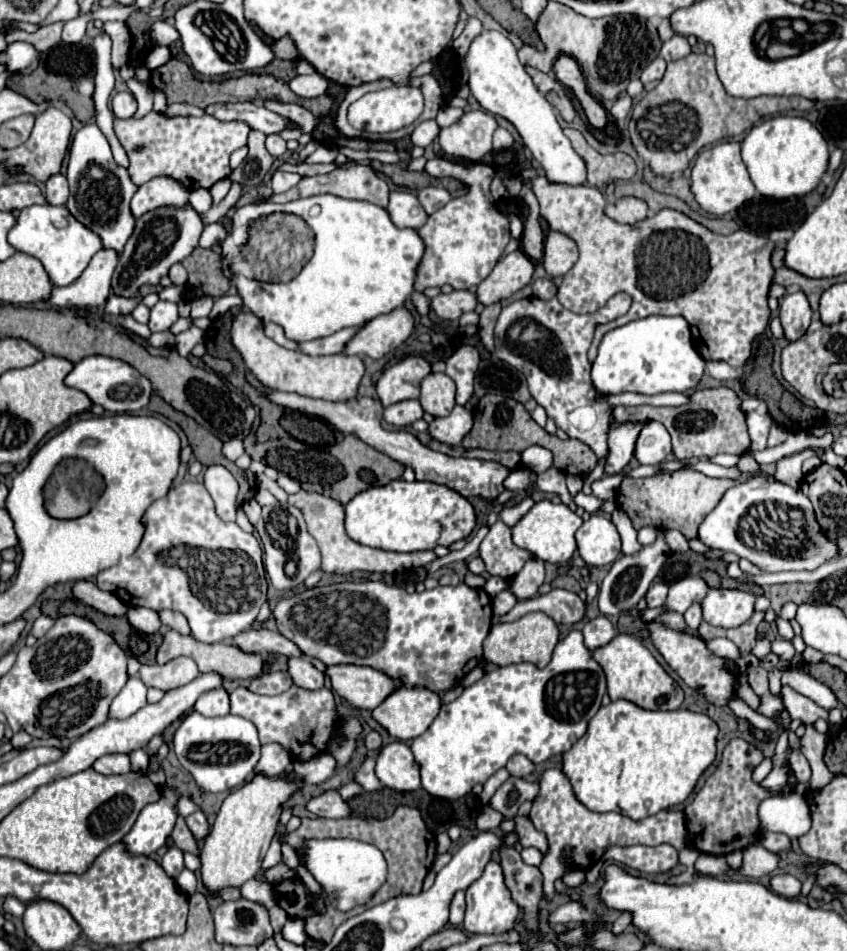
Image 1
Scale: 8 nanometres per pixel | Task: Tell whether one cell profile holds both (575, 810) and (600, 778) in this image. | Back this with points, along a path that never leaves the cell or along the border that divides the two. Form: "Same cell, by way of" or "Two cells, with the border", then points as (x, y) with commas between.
Two cells, with the border (561, 768), (562, 772), (570, 779), (576, 798), (586, 808), (594, 812), (619, 812), (624, 814), (624, 816), (637, 820)

